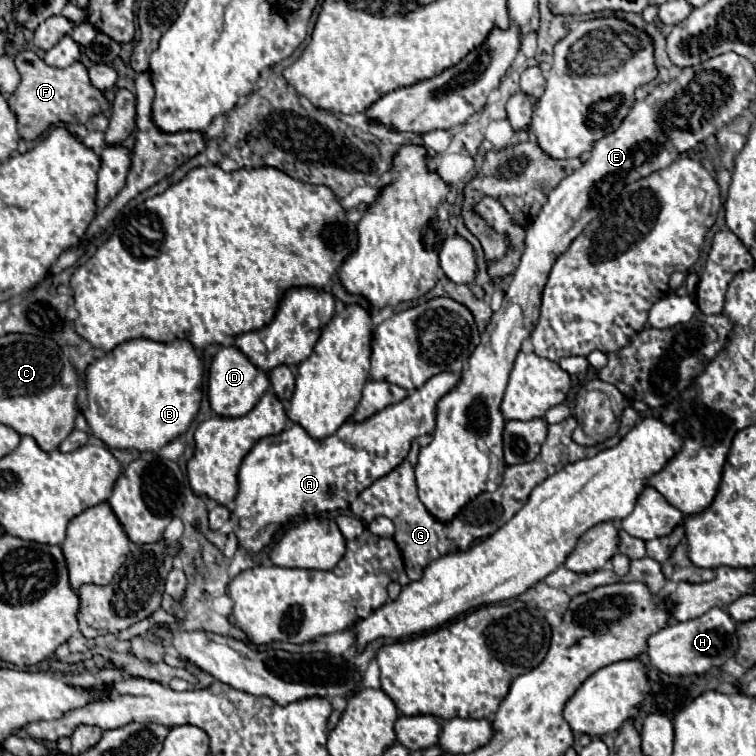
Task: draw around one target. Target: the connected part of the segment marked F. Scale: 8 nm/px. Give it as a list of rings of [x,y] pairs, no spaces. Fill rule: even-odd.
[[[32,49],[20,51],[16,55],[16,69],[20,71],[22,83],[18,89],[8,97],[8,107],[14,111],[18,119],[18,133],[24,141],[38,139],[44,131],[48,131],[56,123],[86,123],[92,115],[98,115],[108,109],[108,101],[98,91],[90,79],[88,71],[82,63],[72,63],[66,69],[48,67]]]

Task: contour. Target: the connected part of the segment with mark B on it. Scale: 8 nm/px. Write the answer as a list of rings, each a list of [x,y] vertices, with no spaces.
[[[132,339],[114,347],[102,359],[90,363],[86,371],[88,411],[84,413],[94,435],[102,439],[110,449],[138,449],[158,453],[166,443],[186,433],[202,401],[202,377],[204,367],[194,347],[186,339],[172,343],[158,343],[150,339]]]

